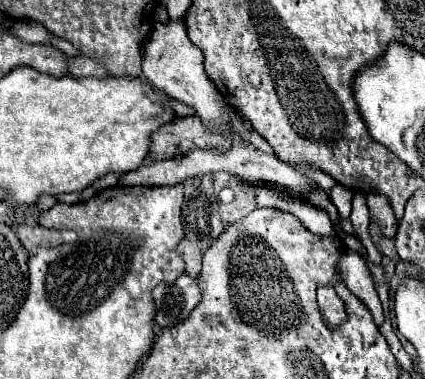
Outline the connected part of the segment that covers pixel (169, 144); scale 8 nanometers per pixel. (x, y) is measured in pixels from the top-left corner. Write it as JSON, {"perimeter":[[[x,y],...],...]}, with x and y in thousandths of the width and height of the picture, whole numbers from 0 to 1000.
{"perimeter":[[[464,306],[416,311],[407,322],[384,327],[369,348],[355,354],[355,391],[341,433],[435,412],[449,396],[482,396],[482,391],[515,391],[534,396],[539,375],[520,359],[501,359],[487,348],[478,322]]]}

